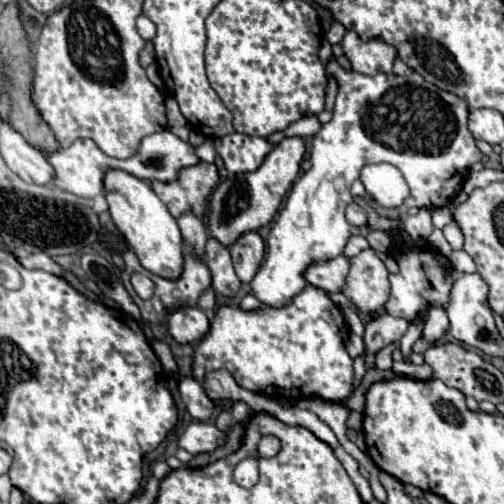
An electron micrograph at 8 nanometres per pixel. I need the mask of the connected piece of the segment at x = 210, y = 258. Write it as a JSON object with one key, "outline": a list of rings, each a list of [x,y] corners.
{"outline":[[[209,239],[205,247],[205,263],[211,271],[211,287],[215,289],[215,293],[221,293],[225,297],[237,295],[241,281],[233,271],[229,249],[225,249],[219,241]]]}

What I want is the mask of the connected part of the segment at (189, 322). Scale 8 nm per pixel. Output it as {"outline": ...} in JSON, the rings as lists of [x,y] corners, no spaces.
{"outline":[[[181,307],[169,313],[169,333],[179,343],[201,341],[209,333],[209,319],[197,307]]]}

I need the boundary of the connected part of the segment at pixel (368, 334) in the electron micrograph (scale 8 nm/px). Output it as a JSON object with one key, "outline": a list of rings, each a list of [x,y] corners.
{"outline":[[[389,313],[375,315],[365,325],[365,369],[375,367],[375,355],[389,343],[401,341],[401,337],[407,333],[409,323],[405,319],[393,317]]]}

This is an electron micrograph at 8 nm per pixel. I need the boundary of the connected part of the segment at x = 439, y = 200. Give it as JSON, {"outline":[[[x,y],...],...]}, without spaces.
{"outline":[[[329,59],[329,75],[337,81],[337,99],[333,107],[333,119],[321,127],[311,145],[311,169],[293,183],[293,189],[281,209],[277,221],[271,227],[267,237],[267,257],[255,279],[251,281],[249,293],[253,293],[261,305],[267,307],[287,307],[295,295],[299,295],[309,283],[303,279],[307,267],[331,261],[343,253],[343,247],[349,235],[367,235],[367,227],[353,227],[345,219],[345,207],[353,201],[351,183],[359,177],[359,171],[367,163],[391,163],[395,165],[409,189],[409,203],[415,207],[437,209],[449,203],[451,195],[455,195],[461,187],[463,177],[469,167],[481,161],[481,151],[475,145],[473,135],[467,129],[469,107],[465,99],[439,89],[437,85],[425,81],[421,75],[411,73],[407,77],[399,77],[395,73],[377,73],[377,75],[361,75],[357,71],[343,69],[337,59]]]}

